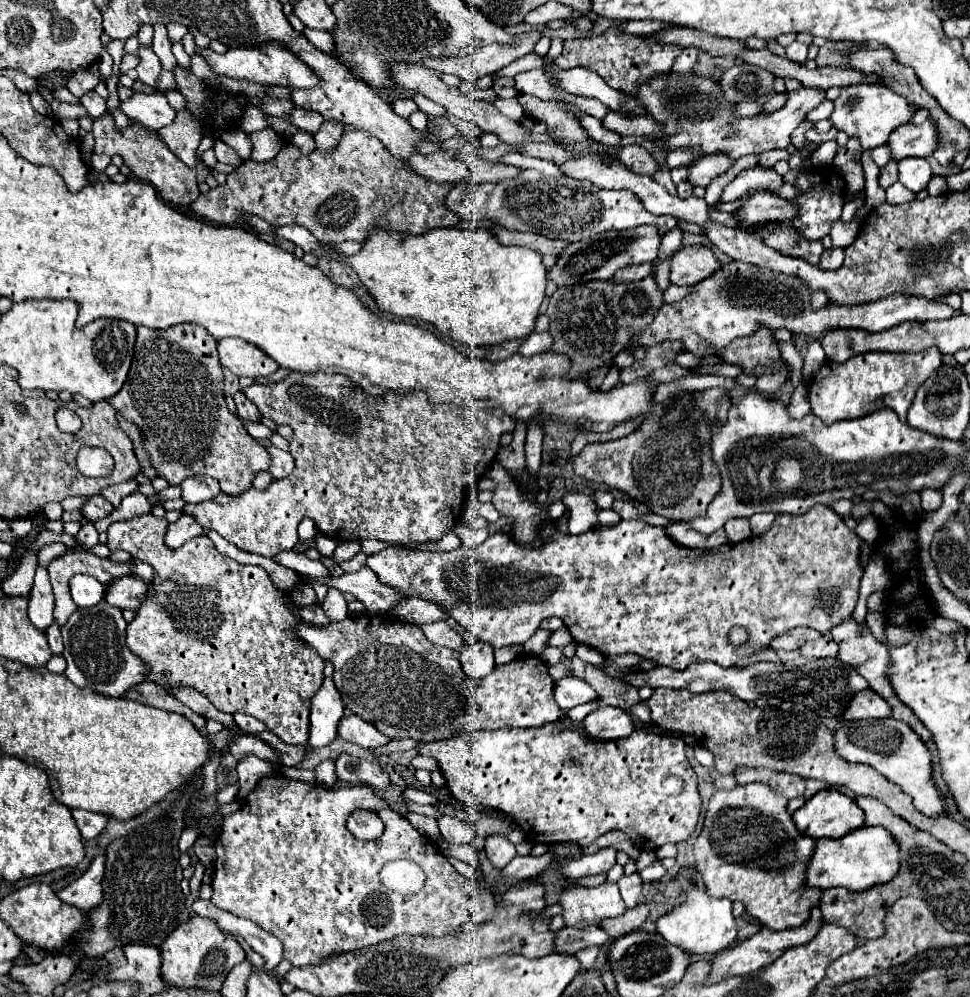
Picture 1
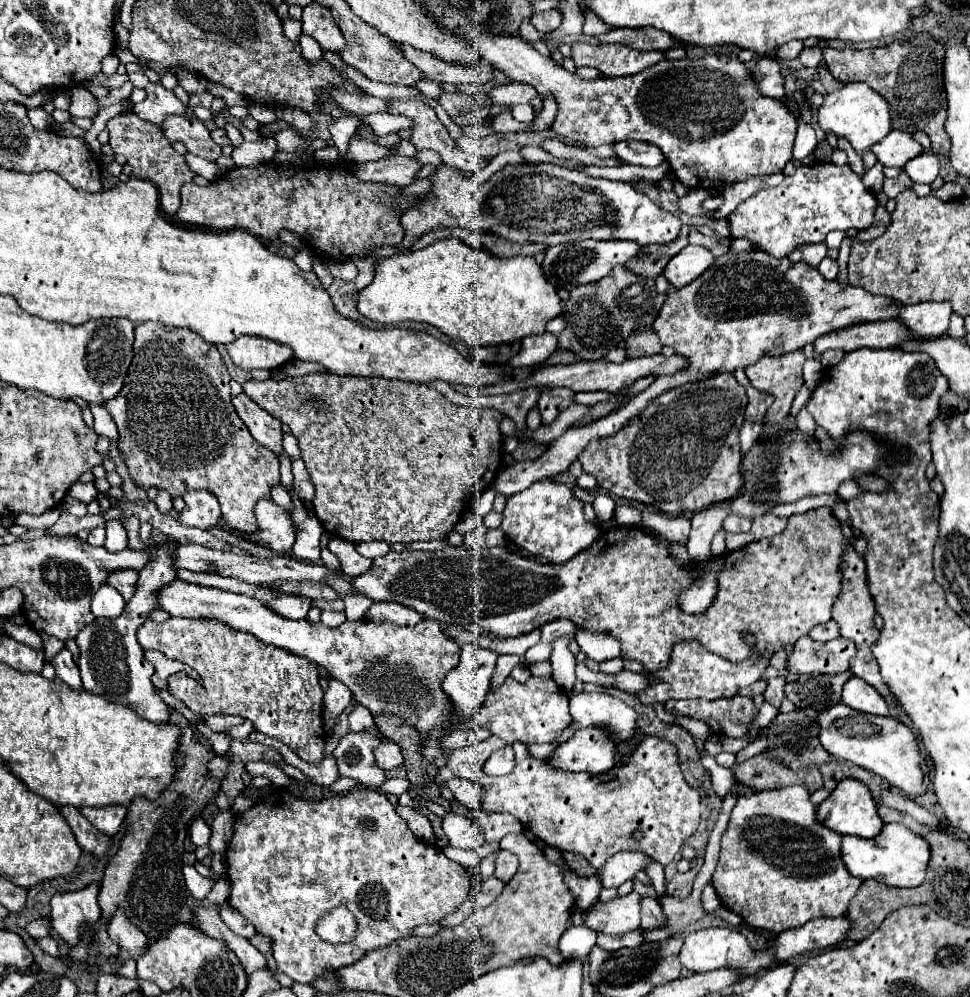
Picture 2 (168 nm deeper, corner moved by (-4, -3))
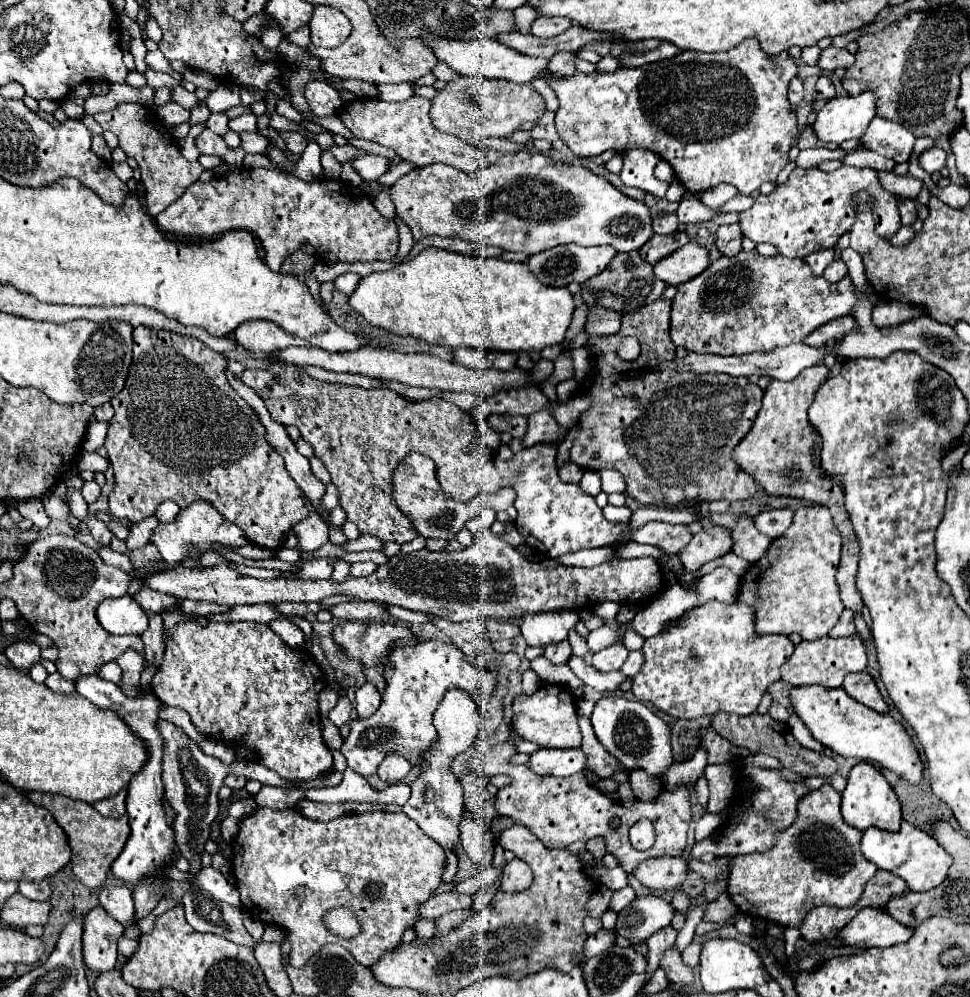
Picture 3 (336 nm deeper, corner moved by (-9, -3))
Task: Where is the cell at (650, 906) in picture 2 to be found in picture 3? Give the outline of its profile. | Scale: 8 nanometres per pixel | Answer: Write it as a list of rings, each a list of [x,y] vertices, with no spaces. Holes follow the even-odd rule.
[[[667,926],[667,928],[661,928],[657,930],[655,934],[649,936],[647,940],[647,946],[649,946],[649,956],[647,956],[647,962],[649,962],[649,976],[651,972],[655,972],[659,968],[659,958],[661,954],[675,944],[675,938],[677,938],[677,930],[673,926]]]

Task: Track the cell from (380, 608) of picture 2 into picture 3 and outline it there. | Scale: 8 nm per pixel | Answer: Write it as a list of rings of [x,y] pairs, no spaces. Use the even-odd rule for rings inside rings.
[[[351,600],[343,602],[331,608],[331,614],[341,620],[371,620],[379,622],[383,618],[391,618],[389,610],[383,604],[377,602],[361,602],[361,600]]]

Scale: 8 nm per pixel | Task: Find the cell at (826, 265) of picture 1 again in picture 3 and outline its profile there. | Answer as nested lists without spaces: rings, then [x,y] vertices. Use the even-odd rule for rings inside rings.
[[[835,258],[835,260],[833,260],[833,264],[829,264],[829,266],[825,268],[823,278],[825,278],[825,280],[829,280],[829,282],[837,282],[837,280],[841,280],[845,274],[847,274],[845,262],[843,262],[841,258]]]

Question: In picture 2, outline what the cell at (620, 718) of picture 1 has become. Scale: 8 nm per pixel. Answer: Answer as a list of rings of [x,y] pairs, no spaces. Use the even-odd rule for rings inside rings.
[[[578,728],[576,734],[560,744],[548,758],[560,770],[602,774],[614,766],[614,742],[600,728]]]

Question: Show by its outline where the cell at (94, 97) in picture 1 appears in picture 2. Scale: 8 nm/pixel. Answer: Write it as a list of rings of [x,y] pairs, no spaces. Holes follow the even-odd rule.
[[[76,86],[72,88],[72,104],[68,112],[74,118],[94,118],[98,114],[98,102],[88,90],[84,90],[82,86]]]

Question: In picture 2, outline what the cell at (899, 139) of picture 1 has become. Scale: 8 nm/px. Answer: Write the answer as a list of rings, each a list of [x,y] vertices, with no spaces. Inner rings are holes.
[[[892,130],[884,140],[880,140],[880,144],[872,146],[872,152],[878,156],[878,162],[882,162],[884,166],[902,168],[908,160],[922,154],[924,148],[914,140],[912,134]]]

